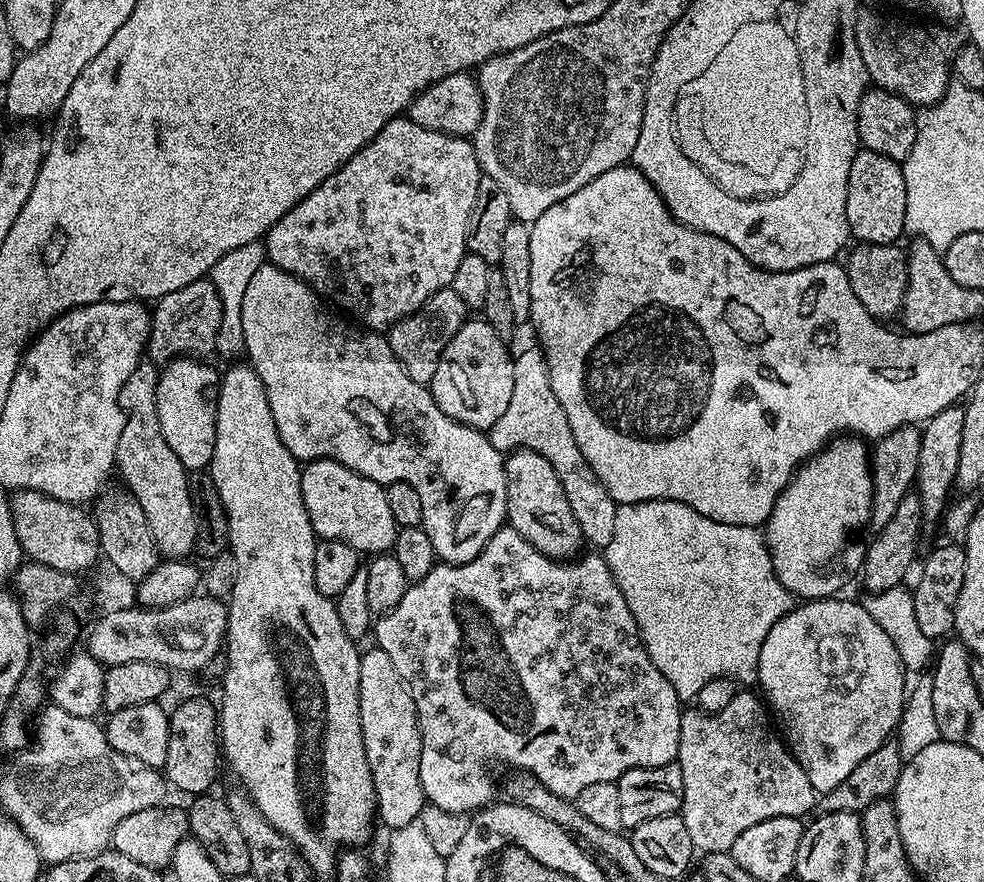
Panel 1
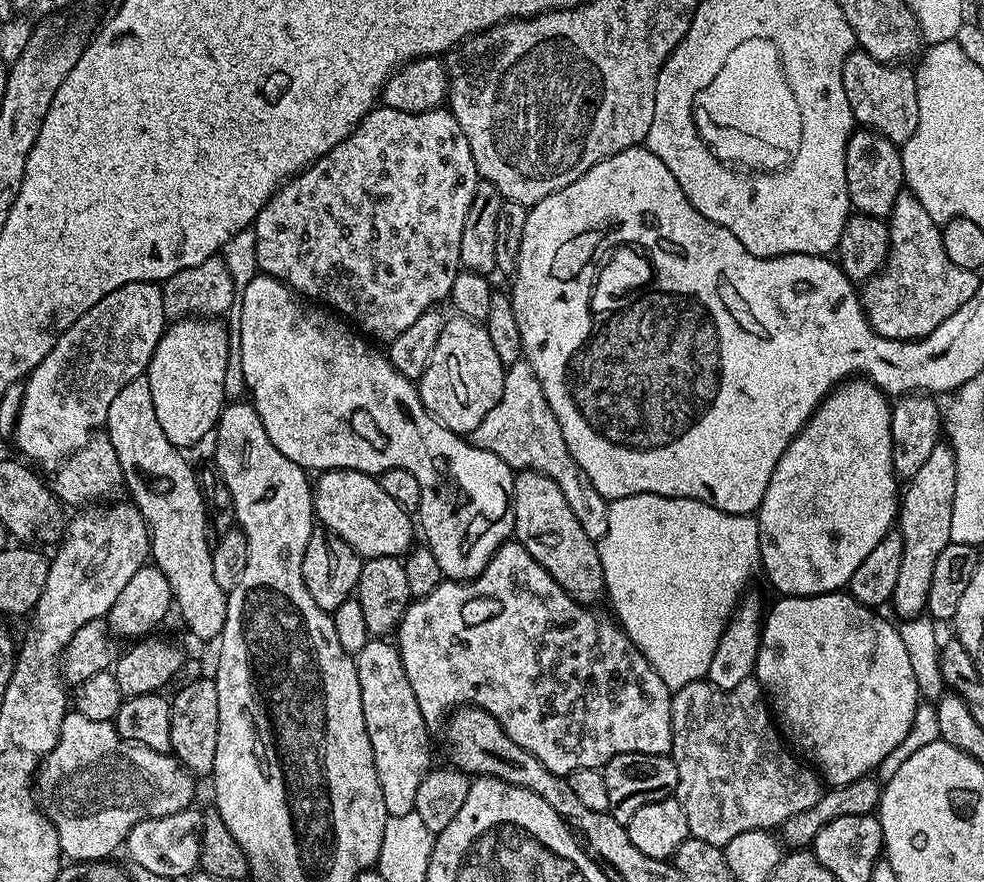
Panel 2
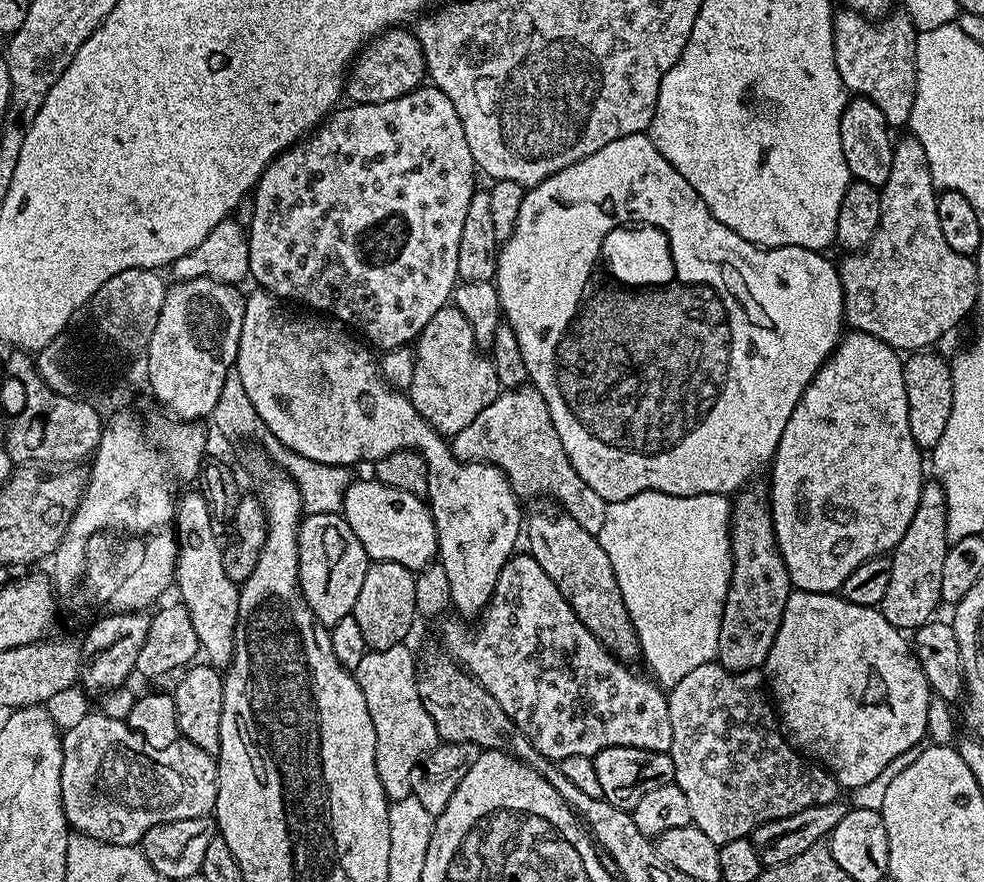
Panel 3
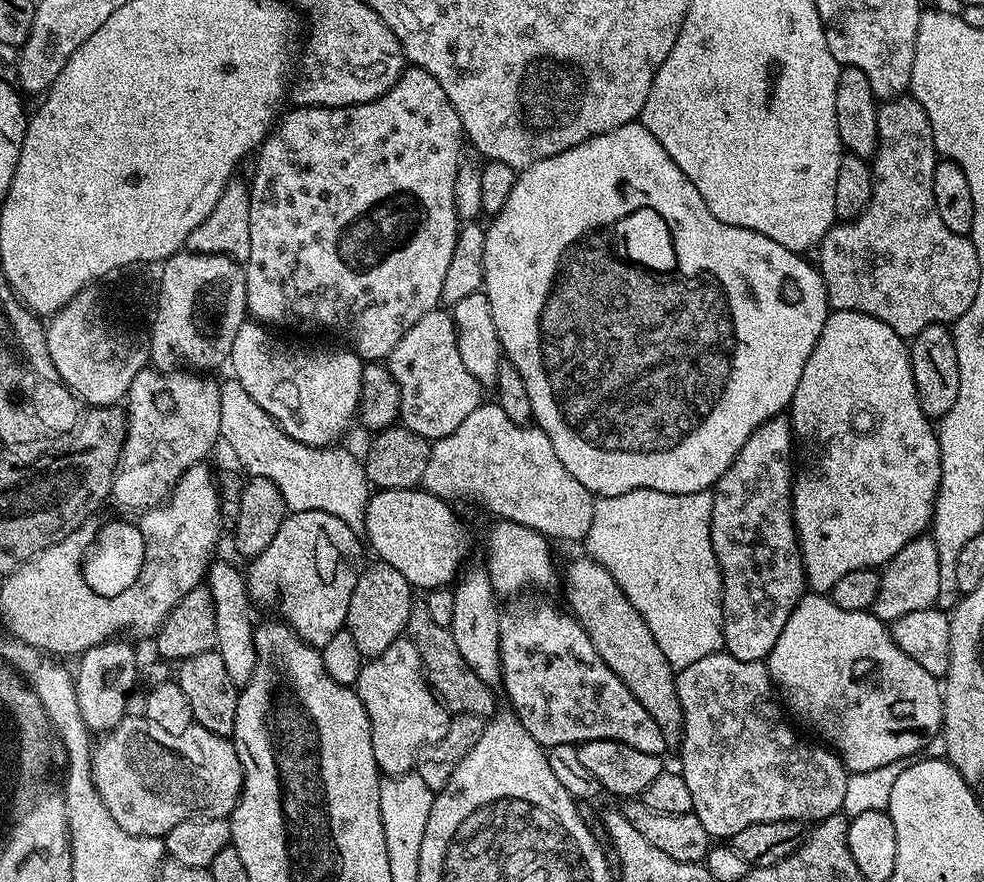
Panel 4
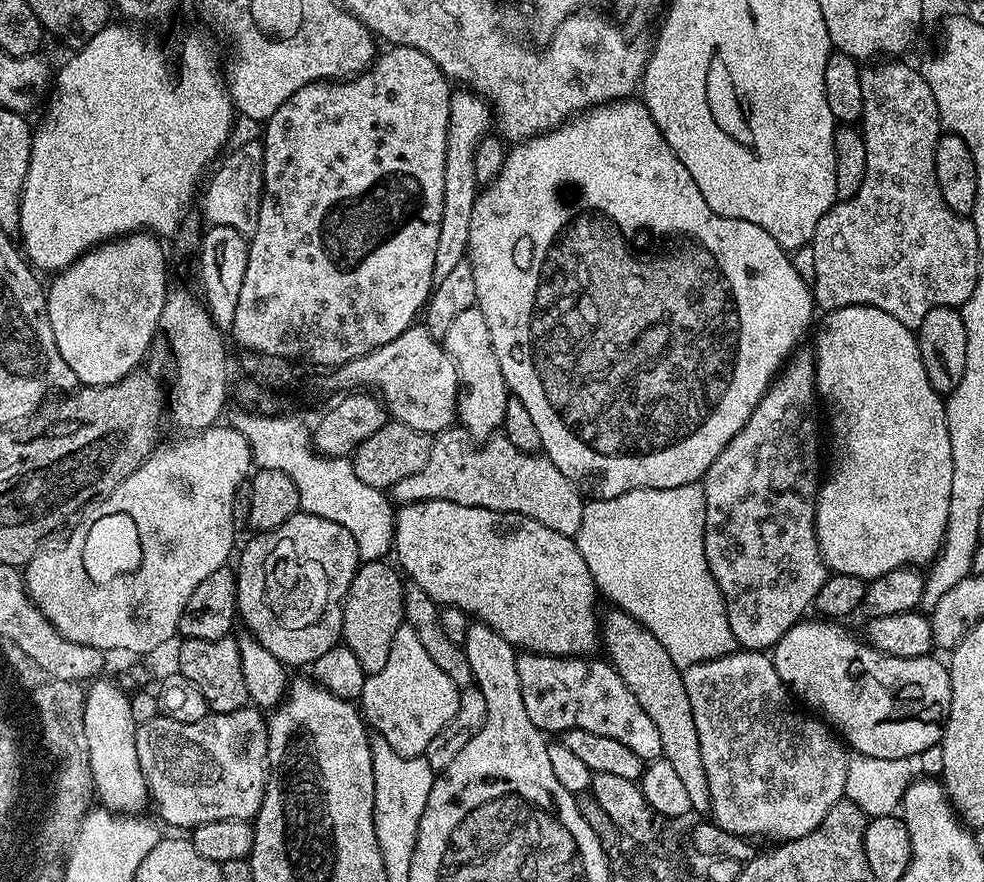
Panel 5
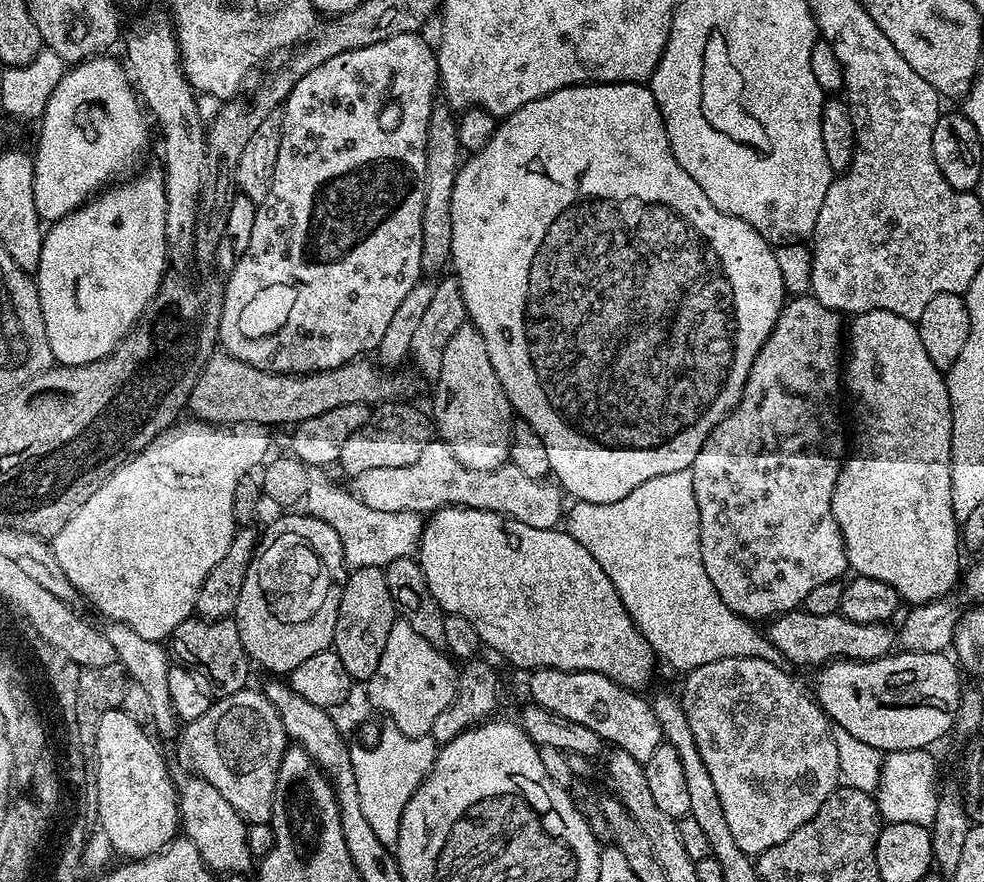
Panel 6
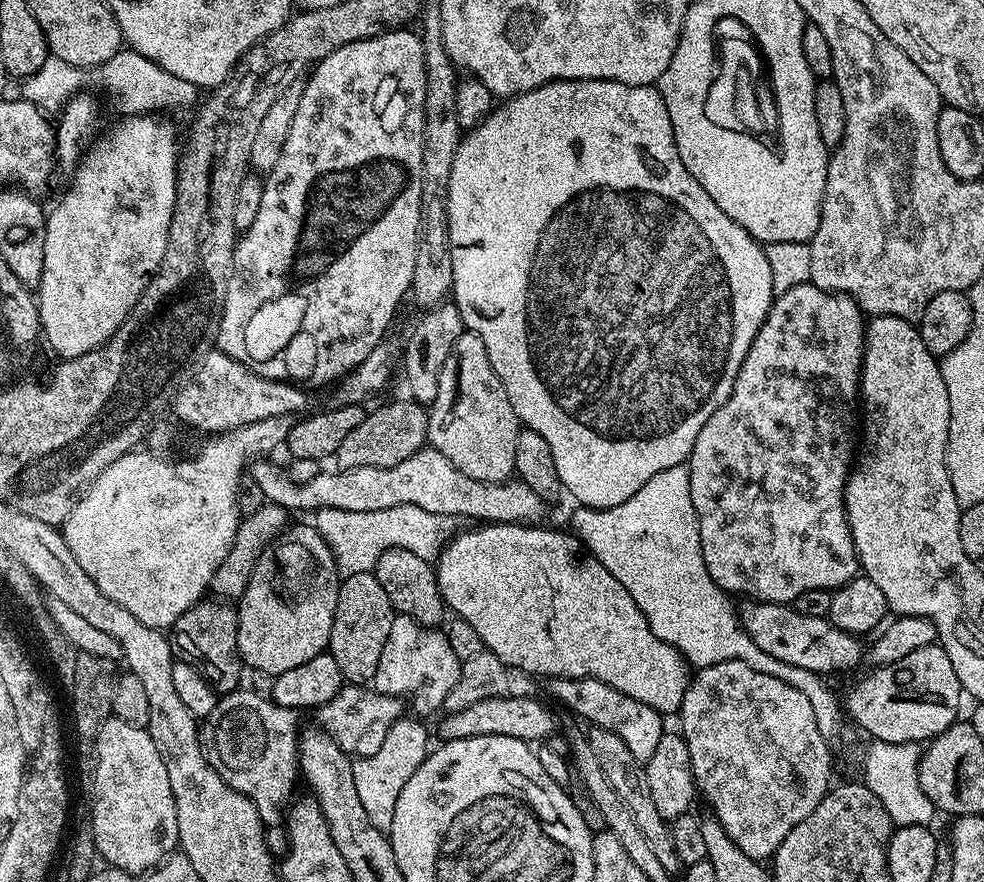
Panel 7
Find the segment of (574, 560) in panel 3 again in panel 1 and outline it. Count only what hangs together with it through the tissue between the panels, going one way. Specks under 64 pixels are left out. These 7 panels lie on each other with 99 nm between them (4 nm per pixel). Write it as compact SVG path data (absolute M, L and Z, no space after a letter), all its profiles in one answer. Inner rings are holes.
M518 448L507 453L504 469L508 483L506 506L510 526L518 530L518 534L522 534L530 546L545 552L552 560L564 562L575 557L581 551L580 544L585 543L584 535L576 526L574 510L570 510L566 490L560 487L560 479L558 474L552 472L550 462L546 462L546 458L534 450Z

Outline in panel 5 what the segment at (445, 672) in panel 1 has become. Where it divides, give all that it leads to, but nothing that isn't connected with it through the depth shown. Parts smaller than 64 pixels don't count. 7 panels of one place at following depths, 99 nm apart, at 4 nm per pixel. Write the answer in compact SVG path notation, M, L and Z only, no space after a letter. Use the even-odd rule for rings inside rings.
M526 651L517 655L518 686L522 686L522 702L526 706L526 714L530 714L530 722L545 734L590 730L623 742L646 762L661 759L662 741L658 738L658 726L650 722L646 710L642 710L626 682L607 659L592 659L596 658L547 656Z

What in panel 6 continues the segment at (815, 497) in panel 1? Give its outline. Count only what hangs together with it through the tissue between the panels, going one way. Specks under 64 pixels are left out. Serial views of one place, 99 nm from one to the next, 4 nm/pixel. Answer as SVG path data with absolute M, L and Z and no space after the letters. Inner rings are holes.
M870 310L851 317L852 329L847 329L846 363L842 368L842 384L852 395L856 403L856 445L852 448L852 457L843 461L840 473L834 486L832 513L840 527L840 533L846 546L849 569L856 576L874 578L878 582L886 582L897 592L901 601L909 605L931 604L933 600L943 600L949 595L952 587L962 580L960 568L960 552L962 541L958 521L952 505L952 407L945 373L926 354L922 346L919 327L913 321L902 318L898 314L890 314L890 310Z

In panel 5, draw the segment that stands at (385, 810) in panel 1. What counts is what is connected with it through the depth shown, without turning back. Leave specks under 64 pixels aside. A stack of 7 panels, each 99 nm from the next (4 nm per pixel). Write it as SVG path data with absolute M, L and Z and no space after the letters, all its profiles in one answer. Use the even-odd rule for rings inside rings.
M408 624L398 626L382 670L371 673L362 686L358 707L367 727L403 756L423 756L426 746L454 718L461 689L426 654L418 634Z

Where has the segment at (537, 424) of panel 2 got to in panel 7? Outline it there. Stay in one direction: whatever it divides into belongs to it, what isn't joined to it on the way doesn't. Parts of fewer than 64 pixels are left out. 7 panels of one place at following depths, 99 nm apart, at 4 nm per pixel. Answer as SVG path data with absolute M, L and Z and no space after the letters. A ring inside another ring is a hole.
M425 446L418 449L414 454L410 454L410 458L406 458L406 462L398 462L398 466L386 466L385 468L379 468L378 466L362 466L361 468L345 468L343 470L323 470L316 477L310 478L309 481L298 481L292 476L291 471L287 467L282 468L280 465L270 462L268 458L258 458L264 460L256 461L251 468L248 468L248 475L256 480L256 484L262 489L264 498L269 503L282 505L282 507L291 510L293 513L296 512L308 512L311 513L313 510L335 510L338 512L345 512L346 510L358 510L359 512L365 512L366 510L386 510L390 506L400 506L402 504L410 504L416 506L422 506L424 510L430 510L434 513L446 514L447 516L455 516L457 518L463 518L463 516L469 516L472 520L480 520L476 522L491 522L494 524L515 524L517 522L532 522L536 515L542 511L542 505L538 494L534 494L534 490L530 490L527 484L523 482L505 482L502 484L482 484L477 480L470 478L459 472L457 468L450 463L450 461L443 456L437 448L431 446Z

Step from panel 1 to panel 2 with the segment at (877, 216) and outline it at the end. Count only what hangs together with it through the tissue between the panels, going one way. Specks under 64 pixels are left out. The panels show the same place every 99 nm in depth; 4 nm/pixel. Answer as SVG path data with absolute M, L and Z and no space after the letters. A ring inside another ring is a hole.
M853 131L846 146L846 186L852 208L856 212L887 218L898 194L906 188L900 148L877 132Z

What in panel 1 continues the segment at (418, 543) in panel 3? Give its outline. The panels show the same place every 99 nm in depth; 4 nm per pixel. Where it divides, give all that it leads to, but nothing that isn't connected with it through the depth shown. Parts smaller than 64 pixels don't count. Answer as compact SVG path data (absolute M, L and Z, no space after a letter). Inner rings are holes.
M309 460L300 473L302 502L320 540L346 542L357 554L384 554L396 541L398 526L386 503L385 485L333 460Z

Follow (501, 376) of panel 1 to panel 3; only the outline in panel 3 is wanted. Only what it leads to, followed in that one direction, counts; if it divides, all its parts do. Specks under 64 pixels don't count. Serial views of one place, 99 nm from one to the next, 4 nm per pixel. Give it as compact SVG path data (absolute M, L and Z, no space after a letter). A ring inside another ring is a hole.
M445 306L426 322L414 341L414 351L414 378L406 395L418 414L445 438L454 437L458 430L470 426L470 422L474 422L474 418L478 418L502 391L491 359L476 347L474 330L470 330L466 314L455 306Z

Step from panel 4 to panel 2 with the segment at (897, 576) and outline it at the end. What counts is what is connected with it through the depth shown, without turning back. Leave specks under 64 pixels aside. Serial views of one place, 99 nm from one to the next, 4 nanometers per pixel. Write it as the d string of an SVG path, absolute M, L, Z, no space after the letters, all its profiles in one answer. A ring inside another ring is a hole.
M947 442L936 444L926 458L926 463L918 469L918 474L907 477L898 517L898 531L902 538L902 567L898 569L898 579L890 601L890 608L900 618L919 616L928 607L934 566L942 550L946 550L946 546L952 543L950 514L954 514L954 485L957 482L954 450Z

